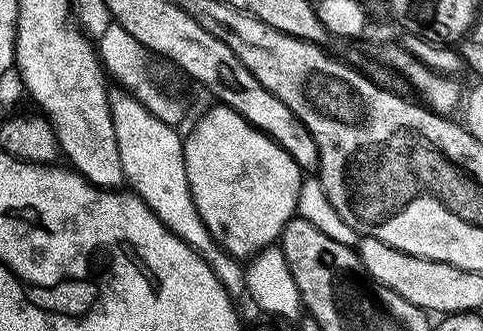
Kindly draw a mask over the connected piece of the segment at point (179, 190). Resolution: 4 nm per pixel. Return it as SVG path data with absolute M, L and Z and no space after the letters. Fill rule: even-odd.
M112 89L109 97L113 128L117 132L117 152L121 152L121 168L126 185L141 200L145 200L147 207L158 216L161 224L165 224L165 228L169 228L169 232L185 240L185 244L189 244L189 248L197 251L205 264L213 268L217 280L221 280L225 292L244 315L256 313L255 303L247 297L244 267L215 243L209 228L205 228L205 220L201 220L201 212L197 212L197 204L189 188L189 176L185 172L183 138L178 134L180 131L153 116L152 112L122 89Z

